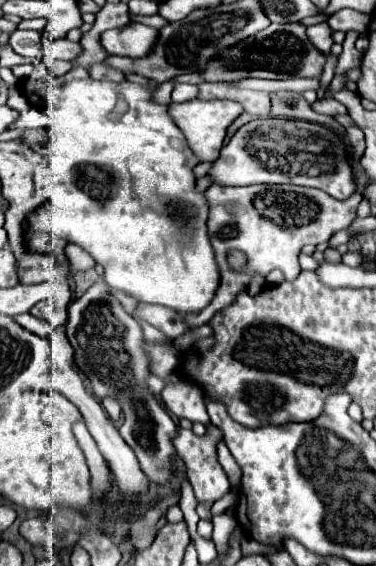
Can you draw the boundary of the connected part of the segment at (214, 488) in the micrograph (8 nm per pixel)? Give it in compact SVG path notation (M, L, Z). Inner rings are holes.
M208 425L208 433L196 437L191 430L183 430L182 440L179 440L179 429L172 442L176 453L186 463L186 473L196 499L202 503L218 501L230 491L228 477L214 455L214 447L222 439L220 431L214 425Z

